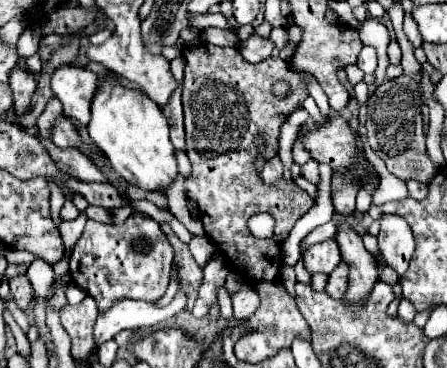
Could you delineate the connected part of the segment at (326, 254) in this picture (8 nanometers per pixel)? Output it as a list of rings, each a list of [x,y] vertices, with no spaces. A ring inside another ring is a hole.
[[[334,237],[308,247],[308,251],[304,255],[304,265],[312,275],[314,273],[330,275],[338,267],[340,261],[342,261],[342,255],[338,251],[338,243]]]

